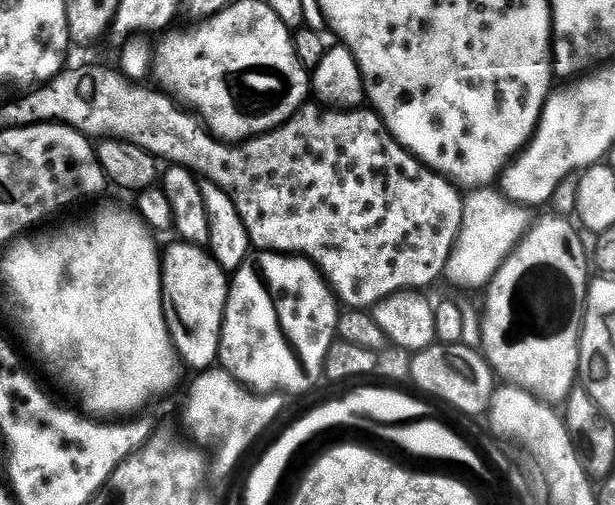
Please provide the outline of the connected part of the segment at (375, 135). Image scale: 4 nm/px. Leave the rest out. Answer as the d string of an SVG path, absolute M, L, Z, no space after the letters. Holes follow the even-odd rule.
M115 68L112 69L88 69L85 73L71 73L71 71L66 71L62 73L60 76L53 79L53 81L47 82L43 87L37 88L35 91L29 92L32 93L29 97L24 98L20 103L20 119L18 119L20 125L42 125L45 123L59 123L62 125L69 125L71 129L77 129L80 133L84 134L85 137L89 139L115 139L117 141L128 141L132 145L137 145L138 147L142 147L148 153L151 153L153 157L157 159L163 159L165 157L168 160L168 163L175 163L177 166L180 167L187 167L192 170L193 173L199 175L201 178L207 179L209 182L216 182L221 188L228 191L228 193L234 195L236 200L236 205L238 211L241 213L242 219L245 221L245 226L248 228L249 231L249 239L251 244L255 246L257 250L260 251L267 251L269 253L286 253L289 255L295 255L297 257L307 257L309 261L312 262L313 265L316 266L317 269L320 270L323 278L325 281L328 282L329 285L332 286L332 292L336 294L337 298L348 309L362 309L365 311L371 310L373 307L380 304L380 302L385 301L387 297L393 297L396 293L407 293L409 291L424 291L427 290L427 285L432 285L435 283L436 280L443 278L445 276L445 269L447 267L447 261L452 256L452 252L455 251L456 241L460 237L460 230L463 227L464 223L464 206L466 204L465 198L460 193L461 190L457 188L455 184L449 178L443 177L441 173L436 173L429 165L424 165L423 162L419 160L405 145L400 144L399 139L396 138L396 135L391 132L388 127L387 122L384 121L384 118L380 116L379 113L373 111L371 108L368 107L357 107L354 109L346 109L343 107L321 107L319 104L312 105L313 103L305 104L304 108L300 110L296 116L292 117L288 120L282 127L278 127L272 133L265 133L260 137L254 137L248 142L239 142L239 143L229 143L221 138L217 138L214 133L212 133L211 128L209 127L206 120L202 117L202 115L194 112L190 109L185 109L186 111L182 112L180 108L178 108L179 102L169 96L167 97L164 93L155 93L152 89L140 89L144 88L141 87L137 82L133 80L128 80L127 77L124 76L123 72L117 71ZM180 116L182 120L185 121L186 124L192 125L192 129L194 132L197 133L198 136L201 137L204 141L190 141L186 139L182 134L174 131L173 129L177 127L178 123L176 121L176 117Z

